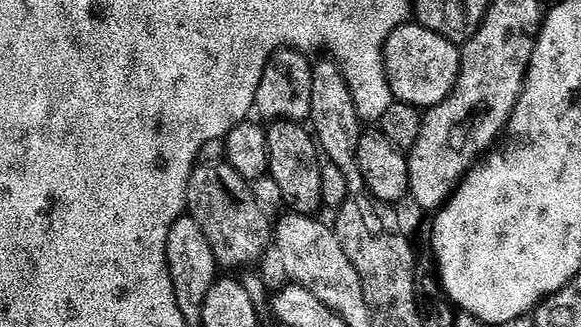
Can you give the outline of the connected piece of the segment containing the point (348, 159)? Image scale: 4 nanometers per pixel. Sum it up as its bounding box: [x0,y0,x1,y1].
[310,60,362,176]

